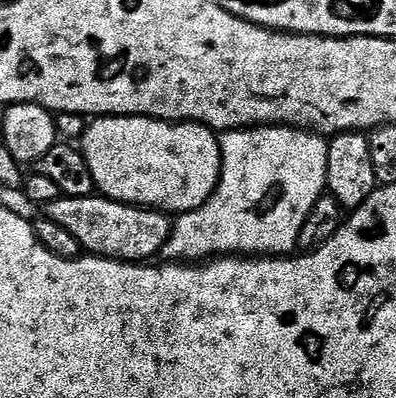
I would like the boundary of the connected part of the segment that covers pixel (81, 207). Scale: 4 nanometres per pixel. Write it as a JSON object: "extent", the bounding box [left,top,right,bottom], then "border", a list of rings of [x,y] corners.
{"extent":[44,197,172,263],"border":[[[57,197],[44,206],[44,215],[69,231],[87,254],[111,257],[114,261],[146,263],[157,258],[168,243],[172,228],[171,214],[161,209],[143,209],[140,205],[125,205],[110,197]]]}

